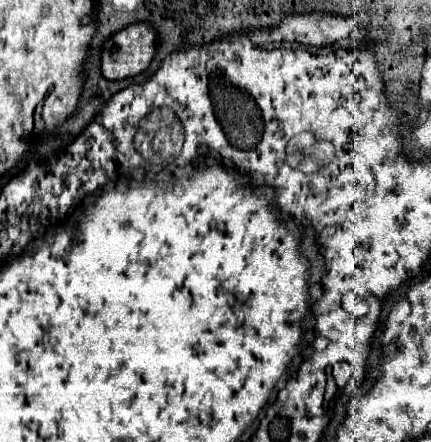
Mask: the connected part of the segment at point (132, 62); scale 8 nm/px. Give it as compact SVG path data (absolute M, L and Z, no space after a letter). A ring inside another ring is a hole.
M129 25L103 43L101 75L125 79L141 73L153 59L153 31L149 25Z

